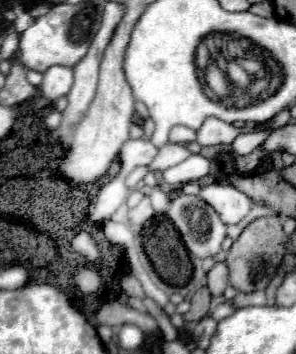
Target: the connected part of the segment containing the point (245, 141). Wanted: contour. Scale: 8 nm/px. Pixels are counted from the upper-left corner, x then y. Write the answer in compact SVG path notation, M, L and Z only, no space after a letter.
M252 132L252 134L238 134L236 136L236 140L234 140L234 150L238 152L238 154L250 154L252 150L256 150L262 142L264 142L264 138L268 136L270 132Z

